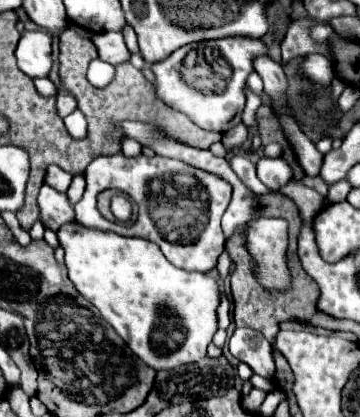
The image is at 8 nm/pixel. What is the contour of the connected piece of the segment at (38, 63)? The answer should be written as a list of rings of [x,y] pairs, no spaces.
[[[24,31],[16,47],[20,71],[24,71],[28,77],[48,77],[52,67],[50,53],[52,39],[46,31]]]

